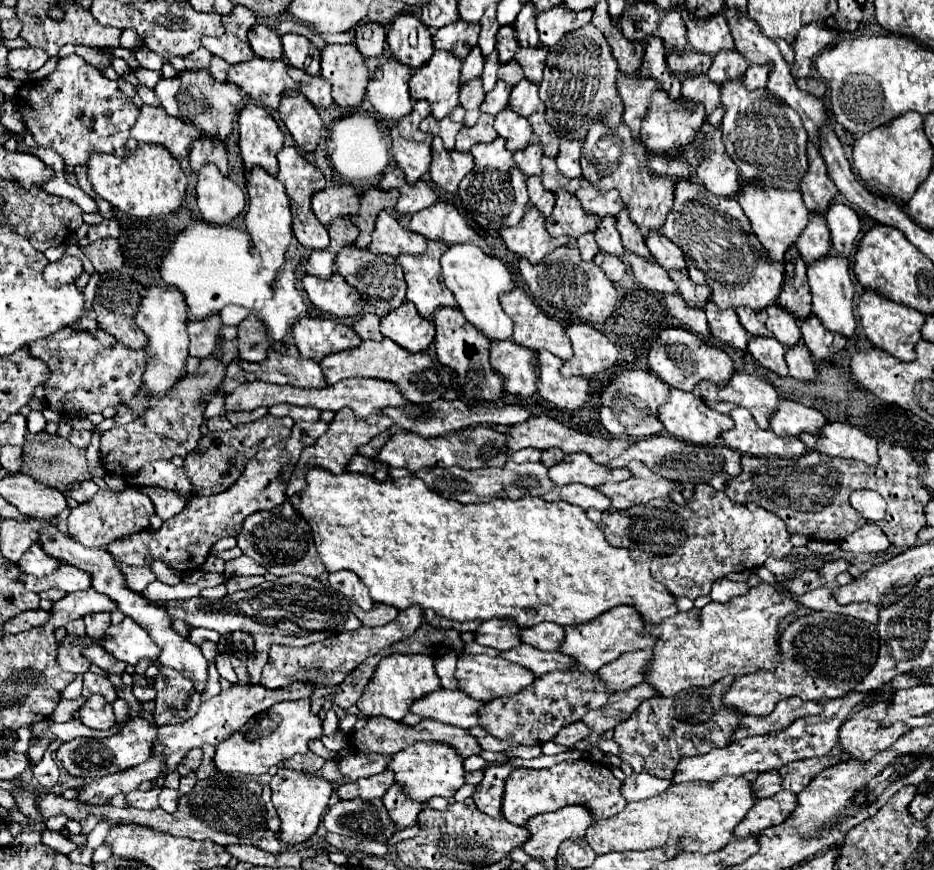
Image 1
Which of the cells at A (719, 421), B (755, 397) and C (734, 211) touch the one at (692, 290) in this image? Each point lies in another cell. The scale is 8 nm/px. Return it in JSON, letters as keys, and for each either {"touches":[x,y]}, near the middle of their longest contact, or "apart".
{"A":"apart","B":"apart","C":{"touches":[699,283]}}

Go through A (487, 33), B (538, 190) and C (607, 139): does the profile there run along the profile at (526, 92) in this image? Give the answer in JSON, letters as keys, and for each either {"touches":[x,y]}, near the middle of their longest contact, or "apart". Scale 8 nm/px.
{"A":"apart","B":"apart","C":"apart"}

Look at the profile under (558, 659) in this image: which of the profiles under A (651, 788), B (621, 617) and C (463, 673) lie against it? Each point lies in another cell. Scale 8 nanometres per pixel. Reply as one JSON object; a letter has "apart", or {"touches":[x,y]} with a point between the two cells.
{"A":"apart","B":{"touches":[571,657]},"C":{"touches":[520,665]}}

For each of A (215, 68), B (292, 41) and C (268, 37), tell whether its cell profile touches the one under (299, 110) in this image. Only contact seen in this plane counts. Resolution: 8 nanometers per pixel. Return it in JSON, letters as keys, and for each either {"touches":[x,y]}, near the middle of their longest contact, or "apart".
{"A":"apart","B":"apart","C":"apart"}

